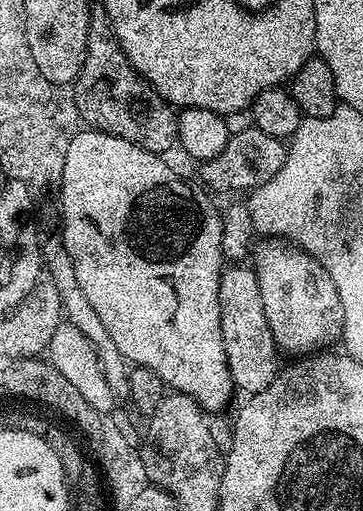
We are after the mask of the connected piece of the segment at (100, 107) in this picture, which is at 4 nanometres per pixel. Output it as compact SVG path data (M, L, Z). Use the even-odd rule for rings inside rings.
M81 77L77 101L88 128L128 139L143 150L160 155L176 144L176 110L142 77Z

